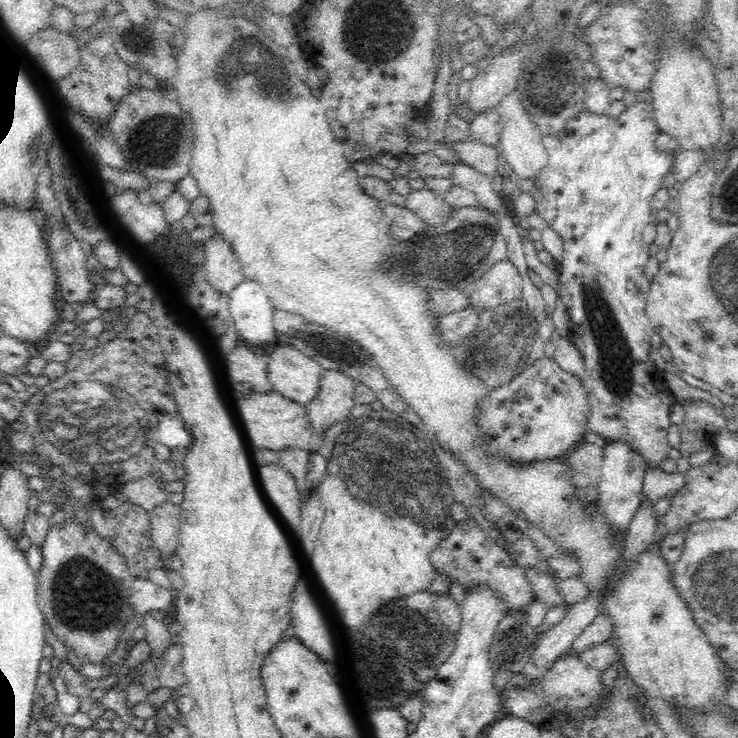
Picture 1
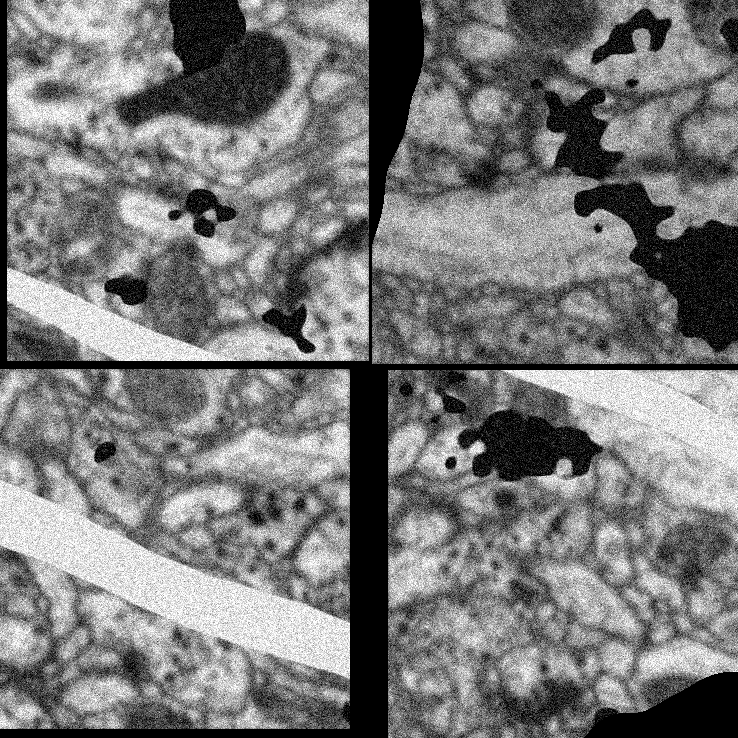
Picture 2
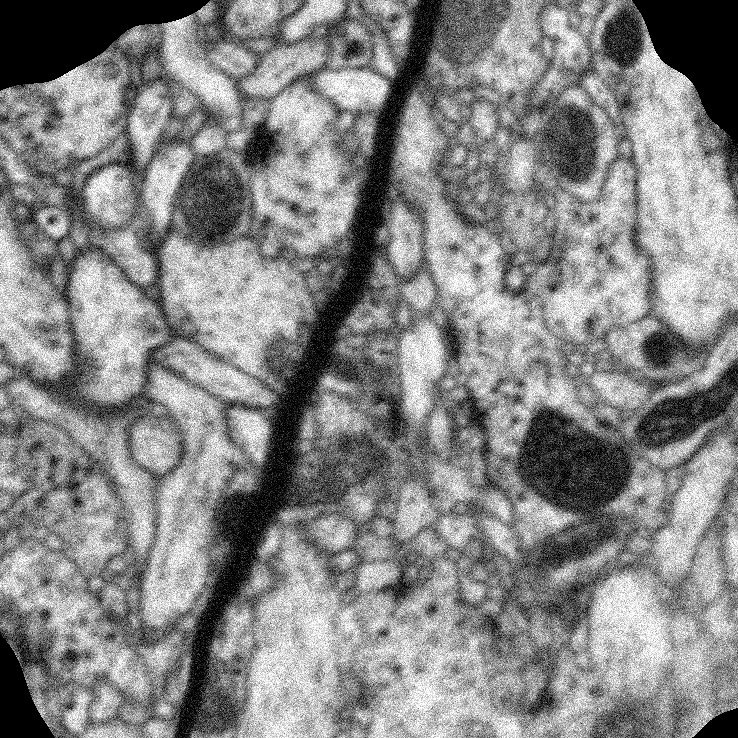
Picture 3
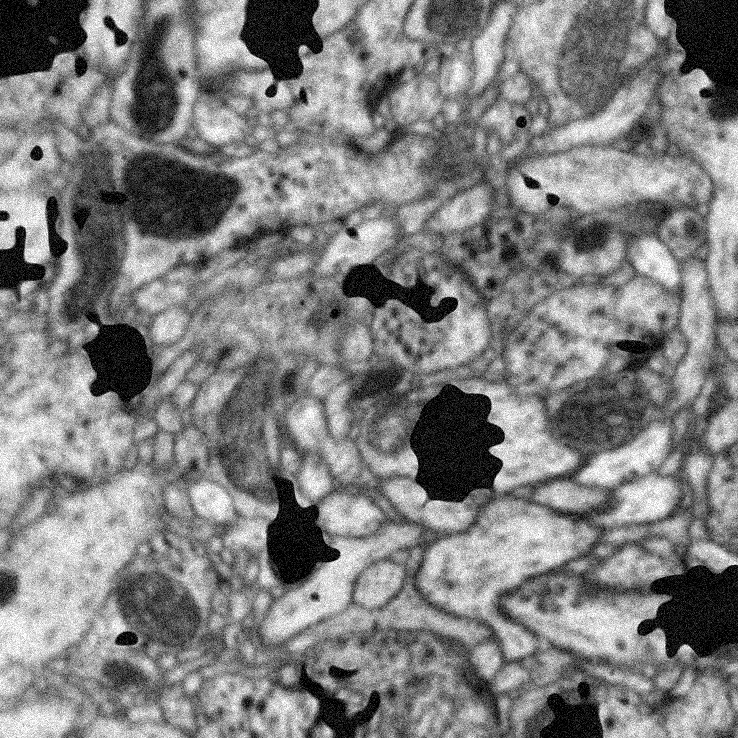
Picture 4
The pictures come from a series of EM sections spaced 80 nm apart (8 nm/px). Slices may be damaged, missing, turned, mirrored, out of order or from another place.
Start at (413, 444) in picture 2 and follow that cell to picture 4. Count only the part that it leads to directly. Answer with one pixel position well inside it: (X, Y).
(447, 510)

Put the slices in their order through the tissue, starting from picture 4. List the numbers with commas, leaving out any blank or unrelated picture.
4, 3, 2, 1

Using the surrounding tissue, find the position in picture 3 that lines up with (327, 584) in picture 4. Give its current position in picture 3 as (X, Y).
(193, 494)

